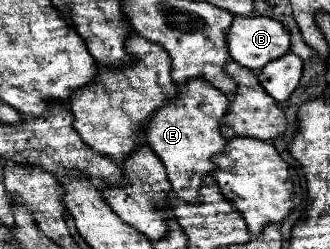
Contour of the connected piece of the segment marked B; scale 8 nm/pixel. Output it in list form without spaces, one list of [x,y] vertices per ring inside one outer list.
[[[236,16],[232,20],[232,26],[226,32],[226,46],[228,46],[228,54],[232,60],[236,60],[240,66],[246,66],[246,68],[258,72],[260,66],[264,66],[266,62],[290,52],[290,34],[274,18]]]

